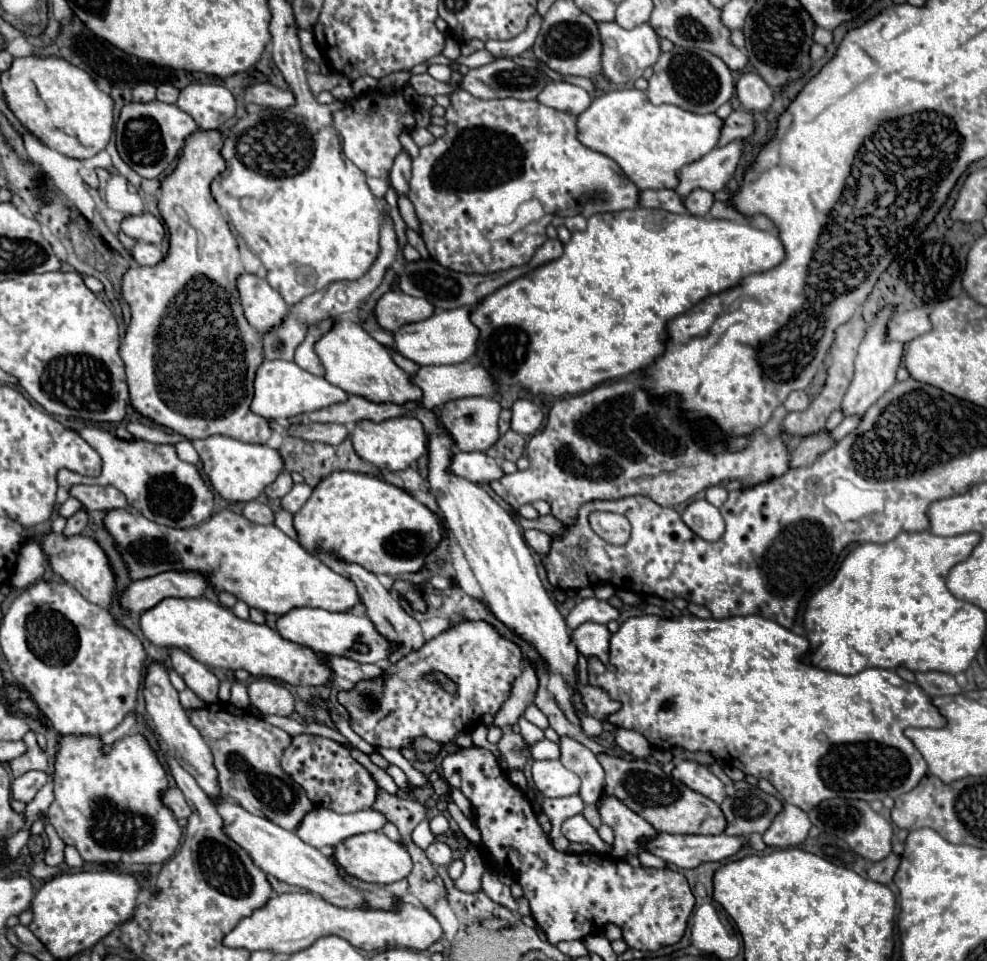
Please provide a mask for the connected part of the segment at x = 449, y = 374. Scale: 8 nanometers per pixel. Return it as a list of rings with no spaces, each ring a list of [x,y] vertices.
[[[465,361],[459,365],[431,365],[431,367],[421,367],[417,375],[413,375],[413,383],[423,389],[423,401],[421,405],[427,409],[435,409],[439,405],[445,405],[447,401],[461,399],[461,397],[471,397],[471,395],[491,395],[499,389],[493,379],[489,379],[489,371],[481,367],[477,361]]]

